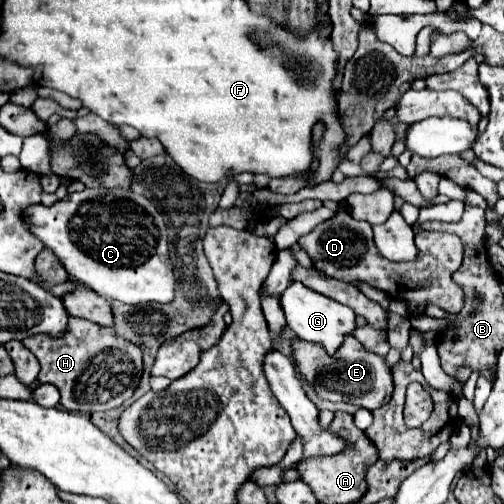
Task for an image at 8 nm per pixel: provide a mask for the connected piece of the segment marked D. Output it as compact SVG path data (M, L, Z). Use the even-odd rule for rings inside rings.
M338 210L334 218L320 222L312 232L300 236L298 244L308 252L316 270L348 284L366 282L382 292L388 292L392 300L404 300L410 306L410 316L422 316L428 304L436 304L450 314L458 314L464 306L464 292L452 280L452 274L462 264L462 242L456 234L418 230L416 260L390 262L378 254L370 224L354 220L348 210Z

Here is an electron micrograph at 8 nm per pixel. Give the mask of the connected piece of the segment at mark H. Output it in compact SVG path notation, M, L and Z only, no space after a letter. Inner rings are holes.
M70 316L68 328L64 336L50 338L50 336L32 336L22 340L22 344L38 358L40 362L40 376L38 380L44 384L52 384L60 390L60 404L70 412L104 412L122 406L126 400L132 398L134 390L140 384L144 364L142 364L142 350L132 342L124 340L114 332L114 328L104 328L90 324L88 320L76 320ZM104 350L114 350L120 354L110 352L110 372L86 372L90 366L90 358ZM114 378L114 384L108 382Z

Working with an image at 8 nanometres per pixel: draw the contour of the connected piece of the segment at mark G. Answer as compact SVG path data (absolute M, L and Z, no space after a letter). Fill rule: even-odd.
M292 282L282 292L282 310L286 314L288 326L294 330L294 334L300 340L324 344L324 350L328 354L334 354L342 346L344 338L356 330L356 322L354 322L356 314L352 308L348 308L336 300L328 300L326 296L320 296L318 292L304 288L300 282Z

